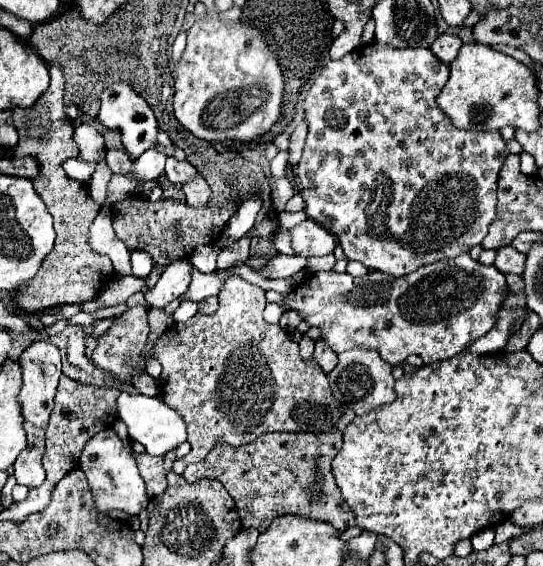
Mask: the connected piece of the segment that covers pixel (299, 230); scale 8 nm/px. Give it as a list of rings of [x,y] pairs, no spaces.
[[[307,219],[295,227],[289,229],[291,233],[291,245],[297,255],[309,257],[309,255],[327,255],[335,249],[335,237],[329,235],[319,223]]]

